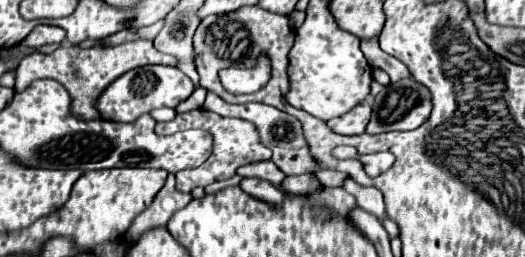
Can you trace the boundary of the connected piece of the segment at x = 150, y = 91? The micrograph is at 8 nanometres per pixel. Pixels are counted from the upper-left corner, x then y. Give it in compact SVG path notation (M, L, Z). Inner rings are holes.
M146 65L132 69L124 73L118 81L110 83L96 99L96 109L102 119L106 121L122 121L130 123L138 119L144 113L150 113L152 109L160 107L176 107L184 99L188 99L194 91L194 83L176 67L164 67L164 65Z

